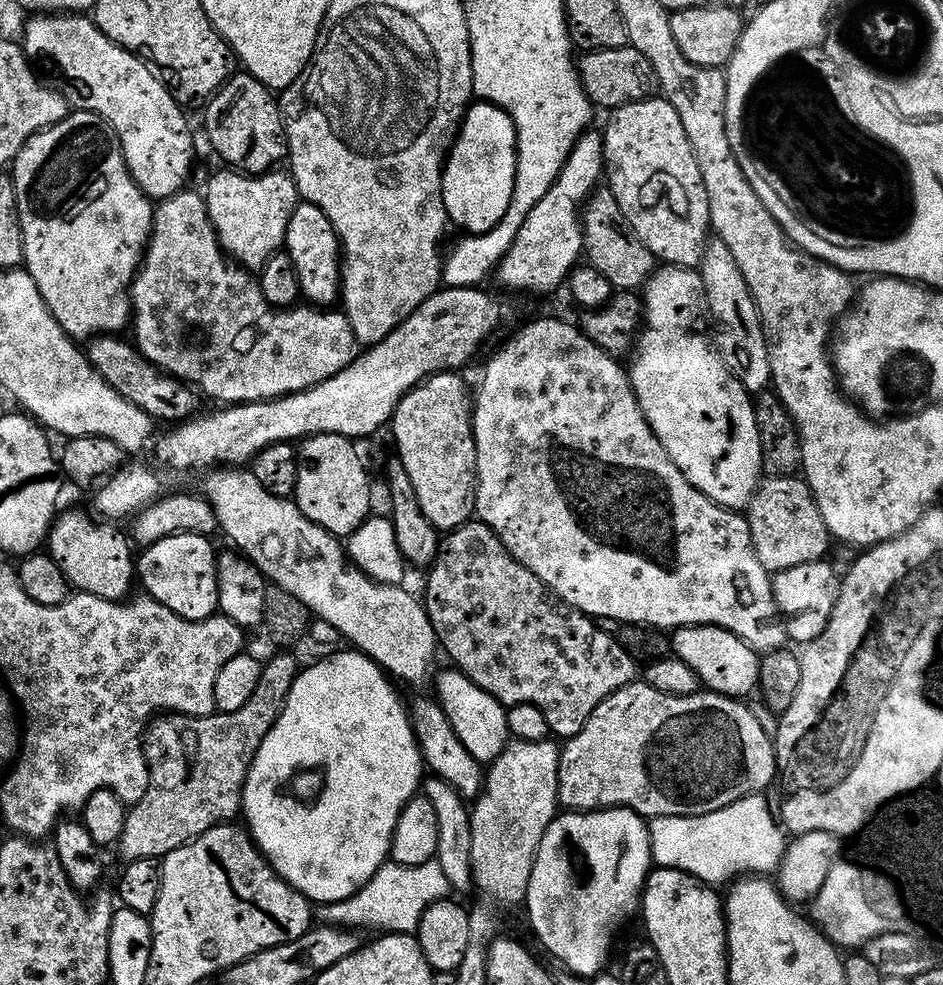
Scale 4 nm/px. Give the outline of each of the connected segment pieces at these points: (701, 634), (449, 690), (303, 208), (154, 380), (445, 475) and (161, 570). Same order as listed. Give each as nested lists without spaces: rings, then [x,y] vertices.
[[[701,624],[701,625],[699,625],[699,626],[681,626],[681,627],[675,629],[675,631],[673,631],[673,632],[671,633],[671,636],[672,636],[672,648],[673,648],[673,650],[671,650],[671,651],[672,651],[673,653],[675,653],[675,655],[676,655],[677,657],[681,658],[681,659],[684,660],[686,663],[688,663],[689,666],[693,669],[693,671],[696,672],[696,675],[699,677],[699,679],[700,679],[701,681],[704,681],[704,682],[706,682],[706,680],[716,680],[716,679],[718,679],[719,676],[720,676],[720,648],[732,648],[732,680],[716,680],[716,681],[714,681],[713,684],[710,684],[711,691],[713,691],[713,692],[718,692],[718,693],[720,693],[721,696],[734,696],[734,697],[737,697],[737,698],[744,698],[744,697],[747,697],[746,694],[747,694],[748,691],[751,690],[751,688],[752,688],[752,691],[753,691],[753,689],[755,689],[755,688],[757,687],[757,685],[759,685],[759,682],[760,682],[760,656],[758,655],[757,649],[752,648],[751,646],[749,646],[749,644],[748,644],[745,640],[741,640],[741,639],[737,638],[736,635],[735,635],[733,632],[726,632],[726,631],[724,631],[723,628],[717,628],[715,624]]]
[[[447,666],[435,673],[434,691],[435,699],[442,706],[450,726],[454,726],[454,734],[462,738],[468,745],[468,753],[476,760],[490,762],[502,754],[507,746],[510,733],[508,730],[508,714],[505,705],[500,704],[486,690],[477,686],[470,677],[465,676],[459,668]]]
[[[297,203],[288,220],[288,233],[284,235],[284,244],[289,258],[298,270],[303,299],[316,306],[331,305],[328,303],[335,301],[340,291],[342,264],[338,257],[341,255],[342,245],[326,214],[313,204]]]
[[[97,334],[87,341],[86,355],[95,372],[110,386],[114,386],[114,390],[118,390],[122,398],[134,402],[147,416],[151,416],[153,421],[183,422],[189,419],[200,404],[201,397],[197,389],[176,376],[159,371],[156,365],[140,355],[129,341],[127,344],[126,341],[119,340],[120,338],[116,334]]]
[[[456,370],[433,372],[400,399],[392,412],[390,429],[396,443],[395,455],[410,476],[418,498],[420,512],[437,530],[451,530],[473,519],[476,506],[476,447],[472,437],[470,388]]]
[[[175,532],[173,536],[147,545],[136,560],[136,568],[134,564],[134,572],[140,575],[143,591],[187,620],[204,620],[213,615],[218,608],[220,591],[216,585],[218,552],[212,549],[212,542],[209,537],[193,532]]]

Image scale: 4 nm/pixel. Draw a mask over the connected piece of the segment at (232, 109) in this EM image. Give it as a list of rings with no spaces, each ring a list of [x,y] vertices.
[[[240,70],[228,77],[214,95],[207,101],[204,112],[204,132],[212,143],[212,148],[224,159],[225,165],[249,174],[259,174],[277,167],[279,160],[286,156],[286,141],[284,138],[284,119],[280,117],[280,105],[273,89],[266,87],[261,80]]]

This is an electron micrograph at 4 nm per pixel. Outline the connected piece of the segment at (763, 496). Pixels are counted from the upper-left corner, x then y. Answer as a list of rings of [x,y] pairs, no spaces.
[[[768,476],[761,479],[759,488],[746,509],[746,519],[752,531],[756,552],[769,573],[775,574],[790,566],[802,566],[827,557],[830,533],[822,510],[810,490],[808,481],[795,476]]]

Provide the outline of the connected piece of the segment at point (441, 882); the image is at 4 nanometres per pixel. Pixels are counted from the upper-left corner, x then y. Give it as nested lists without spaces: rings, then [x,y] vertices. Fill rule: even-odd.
[[[435,858],[421,864],[397,864],[385,862],[380,869],[368,879],[353,896],[347,900],[335,900],[333,904],[317,903],[314,908],[314,916],[321,925],[339,925],[343,929],[361,930],[360,928],[380,928],[381,933],[407,932],[415,933],[418,922],[426,910],[436,900],[445,899],[449,895],[448,879],[442,871],[442,866]]]

